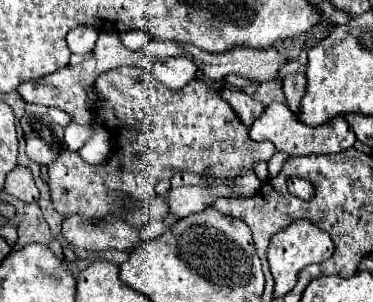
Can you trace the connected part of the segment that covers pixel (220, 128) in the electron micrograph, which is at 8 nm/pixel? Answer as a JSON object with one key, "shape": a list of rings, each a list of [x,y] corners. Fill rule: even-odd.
{"shape":[[[117,67],[97,77],[95,91],[99,95],[97,119],[111,133],[113,151],[105,163],[91,165],[83,161],[78,152],[65,150],[48,166],[47,185],[51,191],[51,203],[55,211],[59,211],[65,219],[71,215],[85,215],[87,219],[99,221],[105,219],[107,215],[115,215],[125,219],[129,225],[143,227],[149,221],[147,209],[143,209],[143,205],[157,195],[155,191],[157,183],[163,179],[171,179],[175,169],[187,169],[191,173],[213,171],[215,177],[231,181],[237,179],[245,169],[253,169],[259,161],[269,161],[271,155],[275,153],[273,143],[251,141],[249,129],[237,119],[229,103],[223,101],[221,95],[203,81],[193,79],[183,89],[169,89],[163,83],[159,83],[147,69]],[[127,199],[131,199],[133,207],[137,209],[127,209]]]}

